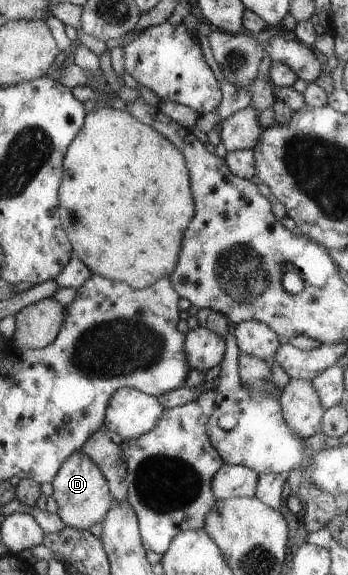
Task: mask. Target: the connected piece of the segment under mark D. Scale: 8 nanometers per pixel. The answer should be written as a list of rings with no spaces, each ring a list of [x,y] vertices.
[[[81,450],[72,453],[59,468],[53,478],[53,497],[57,501],[57,515],[66,526],[88,530],[92,525],[106,518],[113,496],[108,488],[105,476],[99,466]]]

